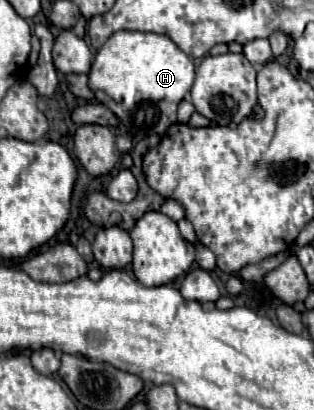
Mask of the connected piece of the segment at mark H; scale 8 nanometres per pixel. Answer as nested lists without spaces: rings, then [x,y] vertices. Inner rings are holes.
[[[117,31],[97,51],[89,87],[99,103],[109,107],[131,137],[163,135],[177,121],[177,105],[189,93],[195,79],[195,65],[167,35]]]

